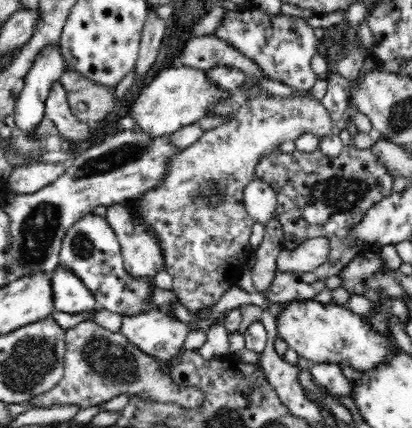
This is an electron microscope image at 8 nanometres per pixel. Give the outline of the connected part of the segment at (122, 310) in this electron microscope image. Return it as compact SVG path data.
M88 214L72 225L72 229L68 229L60 249L58 265L60 264L72 268L76 275L80 276L80 280L92 292L100 309L121 314L123 317L156 309L148 304L150 290L156 286L153 279L144 277L136 281L126 273L119 239L102 216Z

